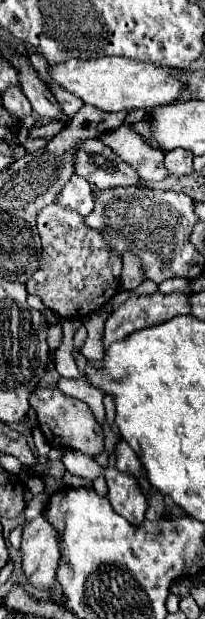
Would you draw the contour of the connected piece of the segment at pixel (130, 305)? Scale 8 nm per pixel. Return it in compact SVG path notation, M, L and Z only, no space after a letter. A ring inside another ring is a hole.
M155 293L149 297L131 297L117 311L109 315L103 329L103 345L105 349L131 335L133 331L141 331L145 327L153 327L157 323L165 323L177 315L187 315L189 303L181 293Z

